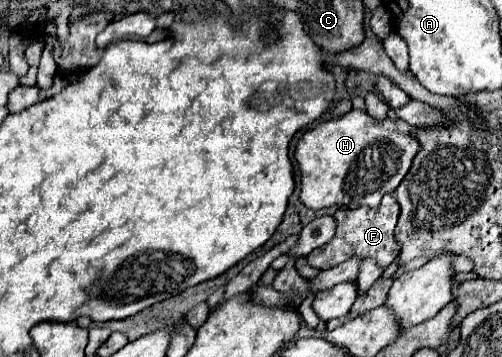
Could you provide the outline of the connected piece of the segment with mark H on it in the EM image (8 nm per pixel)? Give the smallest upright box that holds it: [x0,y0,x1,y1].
[294,110,420,210]

